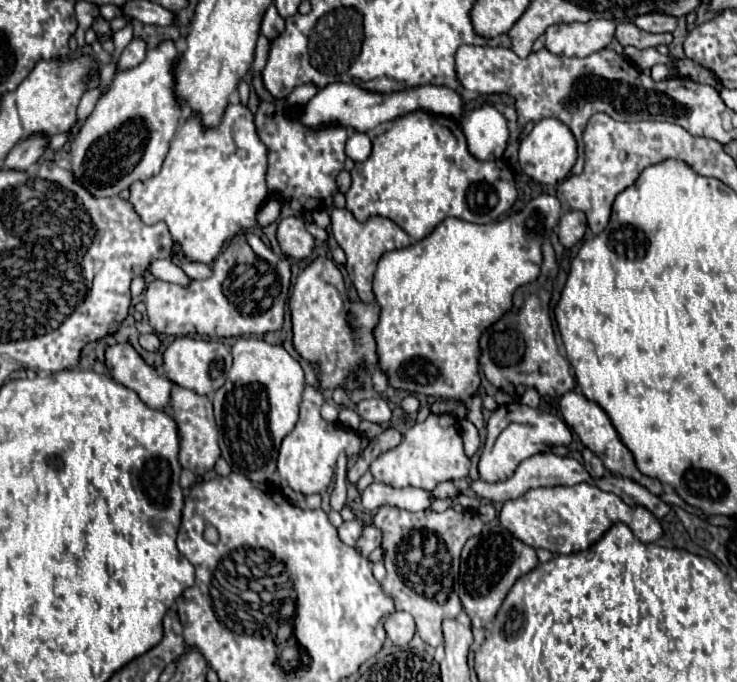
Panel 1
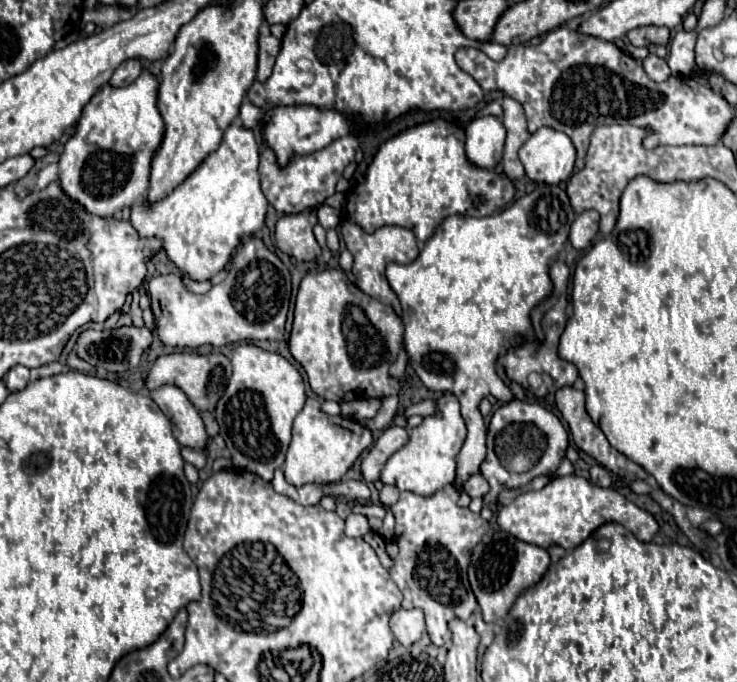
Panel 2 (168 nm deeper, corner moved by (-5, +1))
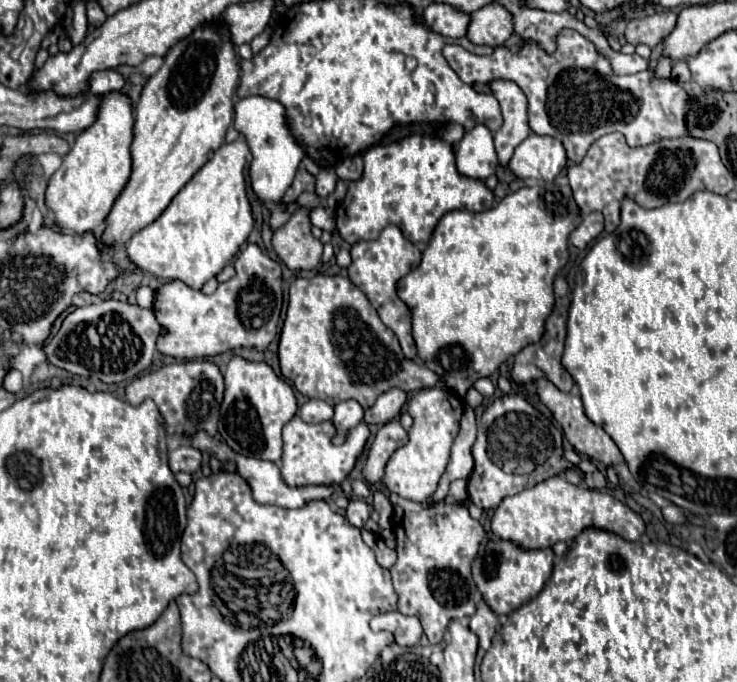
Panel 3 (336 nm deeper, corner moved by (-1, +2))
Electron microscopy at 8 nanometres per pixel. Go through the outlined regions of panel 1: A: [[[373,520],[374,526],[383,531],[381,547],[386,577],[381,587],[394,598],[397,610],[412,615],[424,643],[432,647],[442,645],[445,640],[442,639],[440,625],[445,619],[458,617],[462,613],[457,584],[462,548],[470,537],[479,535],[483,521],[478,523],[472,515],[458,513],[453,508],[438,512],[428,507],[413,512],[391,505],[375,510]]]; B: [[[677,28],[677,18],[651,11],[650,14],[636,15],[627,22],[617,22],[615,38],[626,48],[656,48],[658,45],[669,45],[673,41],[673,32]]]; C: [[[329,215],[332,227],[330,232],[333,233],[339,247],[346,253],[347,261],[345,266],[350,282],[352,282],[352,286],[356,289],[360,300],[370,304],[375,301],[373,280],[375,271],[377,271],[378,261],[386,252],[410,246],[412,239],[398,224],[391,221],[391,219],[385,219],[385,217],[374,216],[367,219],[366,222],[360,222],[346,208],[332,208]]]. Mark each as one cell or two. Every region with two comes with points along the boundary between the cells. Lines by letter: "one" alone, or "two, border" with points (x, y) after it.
A: one
B: two, border (627, 21), (648, 32), (670, 32)
C: one

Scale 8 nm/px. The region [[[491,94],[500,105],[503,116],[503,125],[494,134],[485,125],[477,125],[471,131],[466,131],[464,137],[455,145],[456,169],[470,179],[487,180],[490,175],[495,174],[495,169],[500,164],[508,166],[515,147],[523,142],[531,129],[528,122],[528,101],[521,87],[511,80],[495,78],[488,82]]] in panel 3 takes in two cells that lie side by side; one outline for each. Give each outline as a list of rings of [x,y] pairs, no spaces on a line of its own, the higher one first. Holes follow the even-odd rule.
[[[495,78],[489,81],[488,85],[491,94],[500,105],[504,120],[502,127],[494,133],[495,152],[497,153],[498,164],[508,166],[509,160],[513,156],[513,152],[515,152],[515,147],[532,133],[528,122],[528,101],[521,87],[514,81]]]
[[[477,125],[466,131],[455,145],[456,169],[470,179],[487,180],[495,174],[498,157],[495,152],[494,134],[485,125]]]

